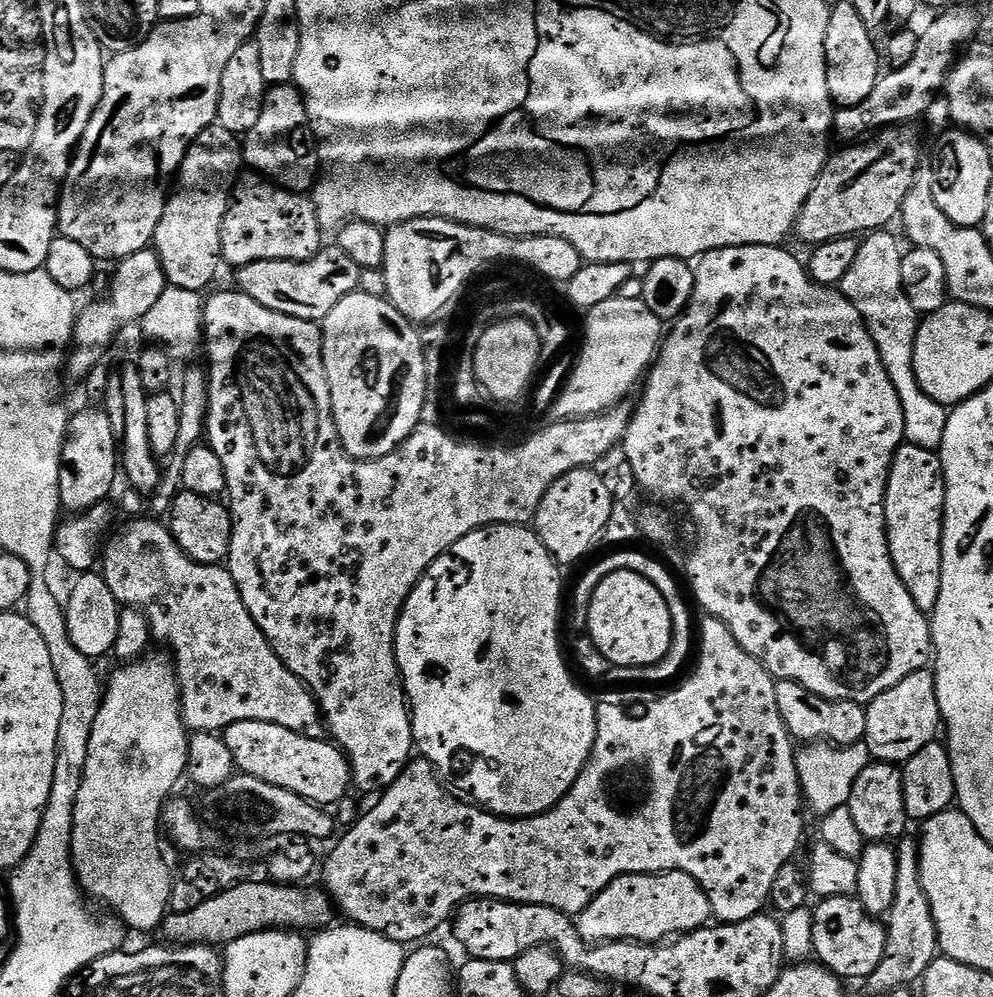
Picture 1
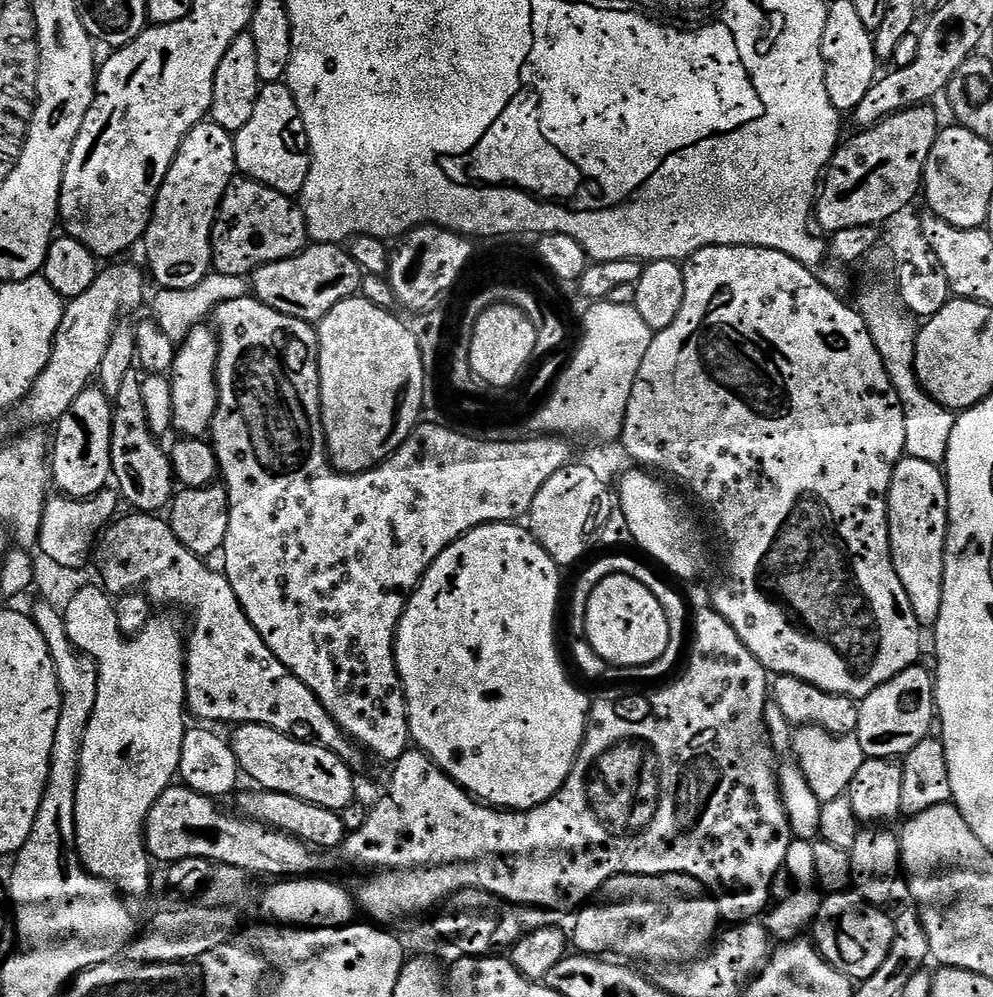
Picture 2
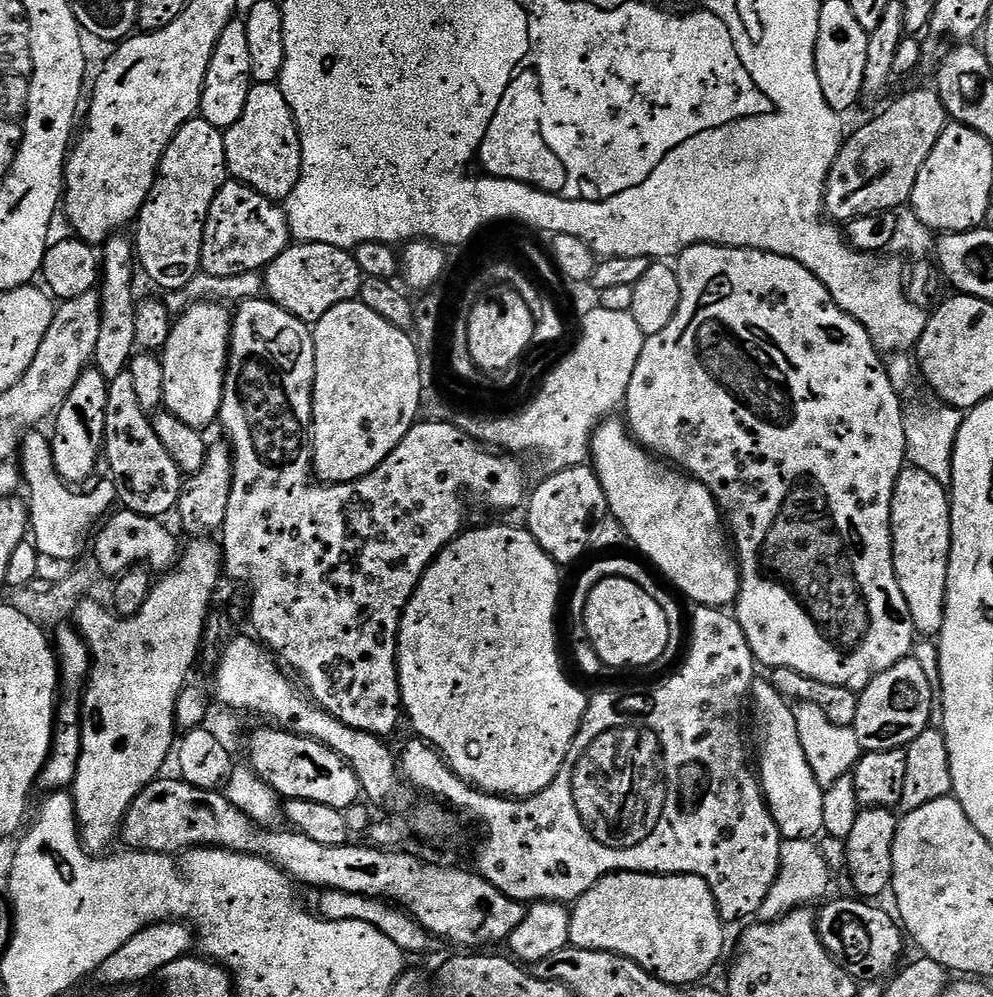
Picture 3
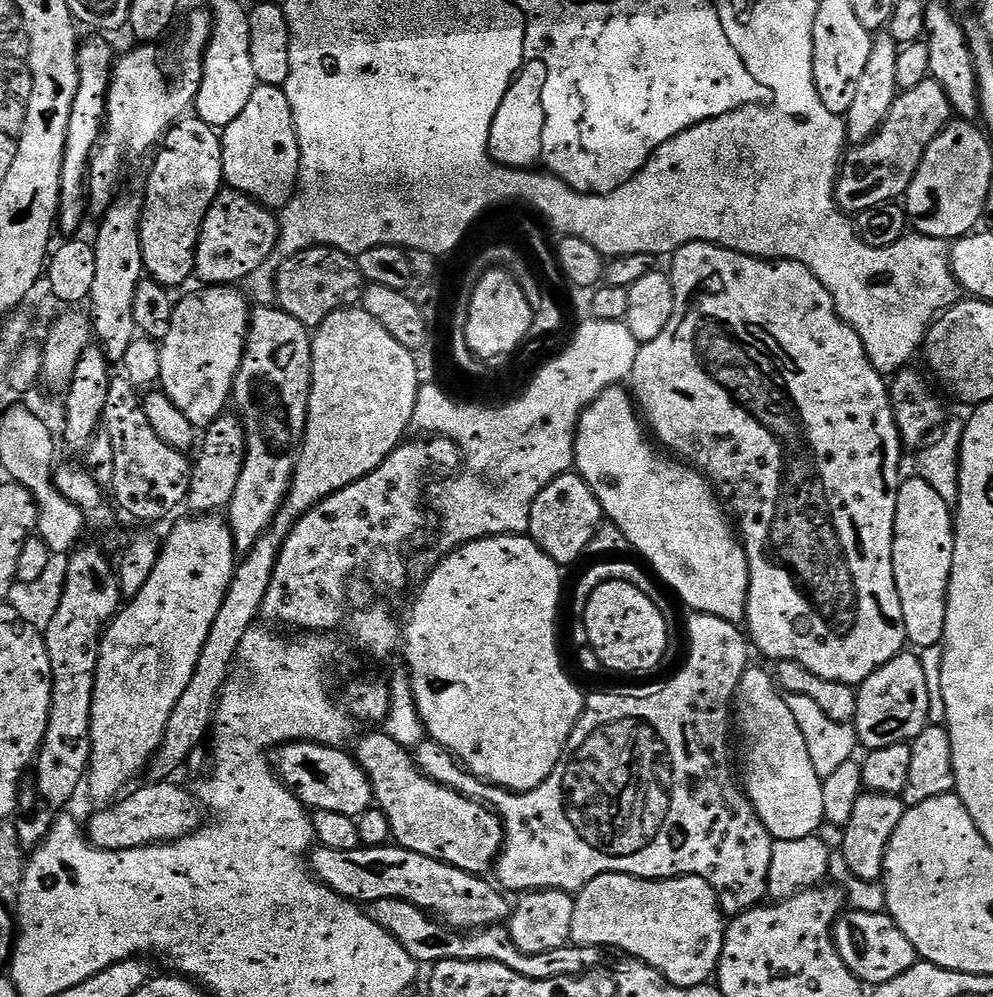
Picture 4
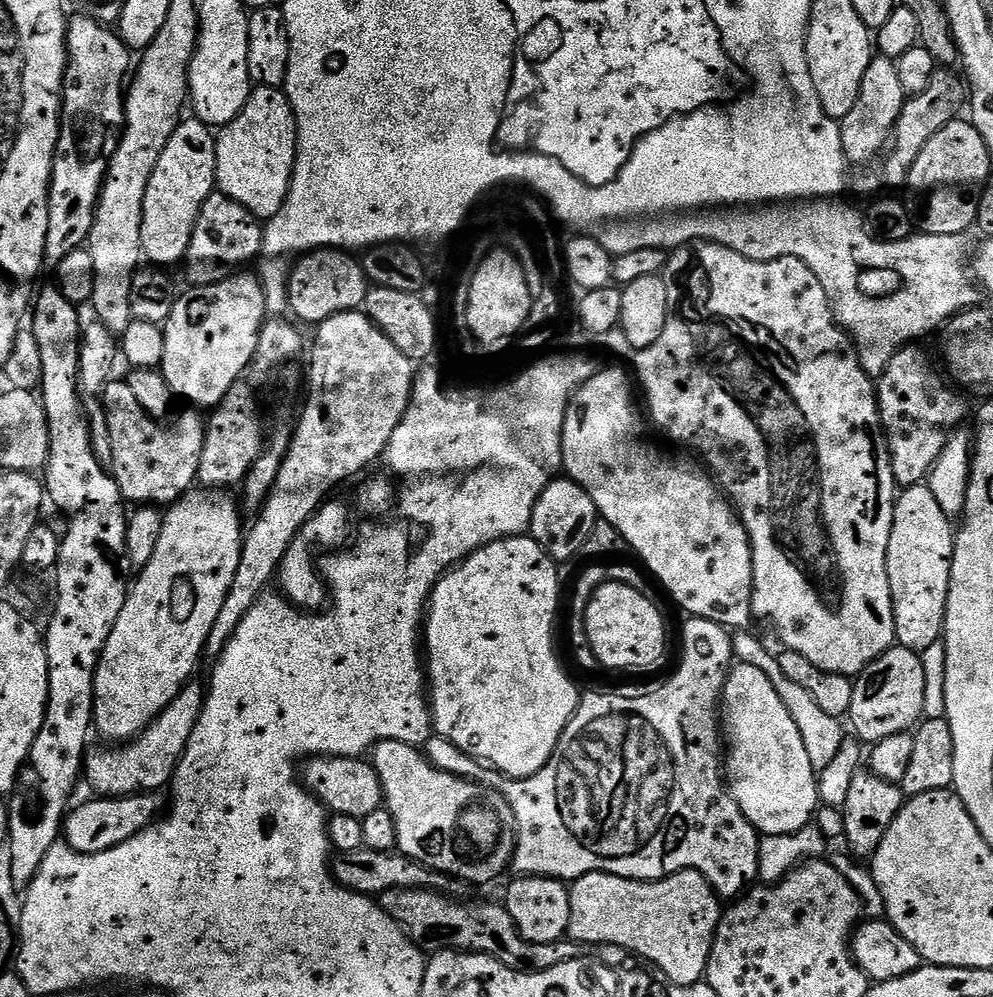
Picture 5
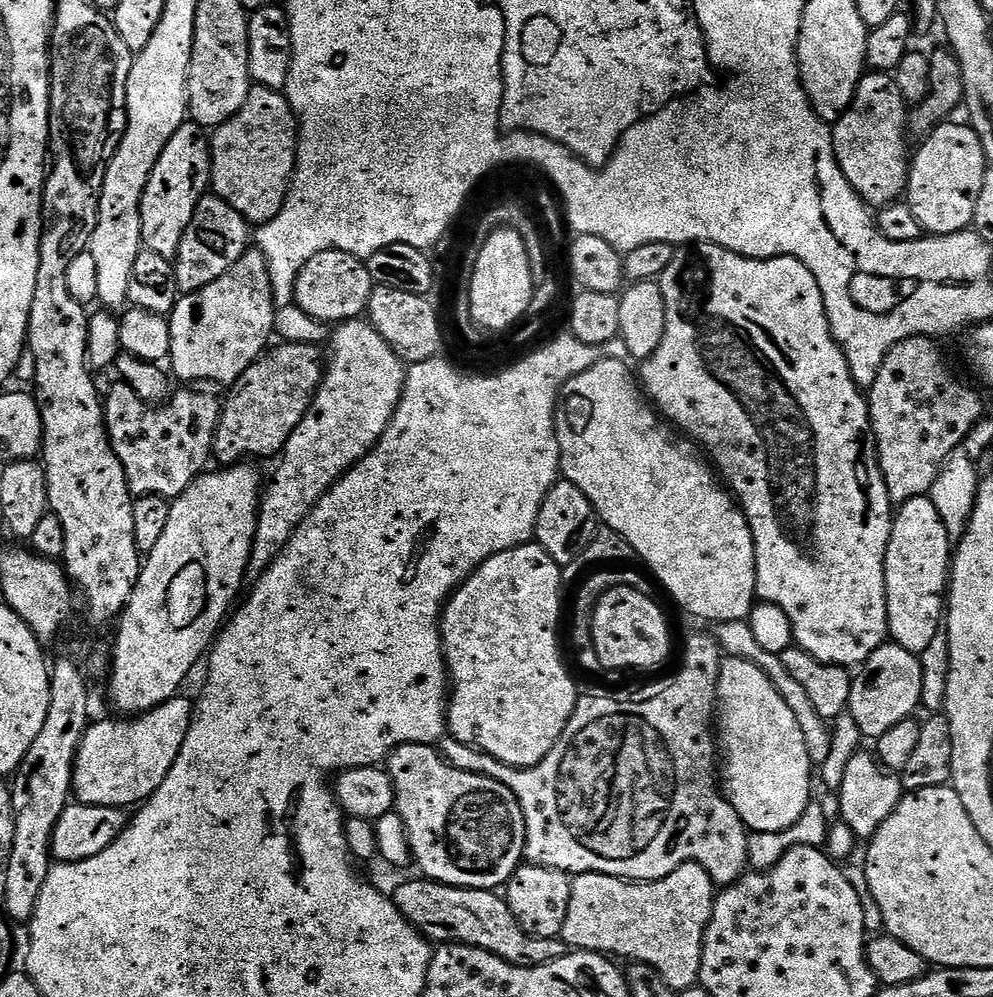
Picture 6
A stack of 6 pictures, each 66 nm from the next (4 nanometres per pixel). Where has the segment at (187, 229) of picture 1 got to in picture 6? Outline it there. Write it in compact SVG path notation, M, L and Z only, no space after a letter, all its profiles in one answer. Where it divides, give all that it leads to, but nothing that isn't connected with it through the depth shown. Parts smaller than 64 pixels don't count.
M186 122L176 131L174 138L166 142L166 150L162 150L150 174L150 182L146 182L140 207L143 247L162 254L162 258L175 261L182 234L186 232L186 226L190 226L190 218L194 218L198 202L209 191L211 178L212 145L209 133L195 122Z

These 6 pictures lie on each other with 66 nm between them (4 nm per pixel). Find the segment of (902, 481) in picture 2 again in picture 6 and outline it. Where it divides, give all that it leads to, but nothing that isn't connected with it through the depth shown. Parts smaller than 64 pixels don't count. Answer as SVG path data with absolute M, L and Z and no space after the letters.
M931 495L910 498L895 509L890 542L886 546L884 577L888 634L898 646L922 653L930 646L934 634L942 631L953 556L953 541L948 539L938 510L934 510Z

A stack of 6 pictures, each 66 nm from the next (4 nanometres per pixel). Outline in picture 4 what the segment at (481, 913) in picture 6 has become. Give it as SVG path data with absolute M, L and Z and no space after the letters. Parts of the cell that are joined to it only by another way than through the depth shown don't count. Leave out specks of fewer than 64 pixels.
M382 898L367 905L368 917L378 922L398 943L414 958L417 965L434 966L443 960L489 960L498 962L526 978L545 980L559 976L579 976L588 974L591 968L600 964L601 949L590 948L582 944L566 943L558 949L546 950L545 953L523 953L514 944L509 929L504 926L461 930L452 928L443 920L398 898Z

